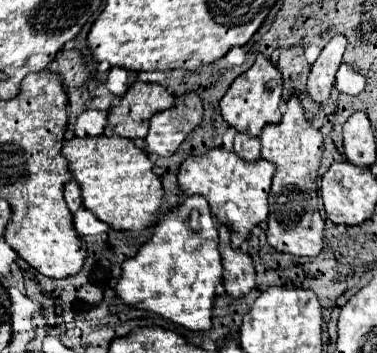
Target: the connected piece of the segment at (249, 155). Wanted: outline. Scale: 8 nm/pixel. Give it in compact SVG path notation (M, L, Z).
M239 133L235 135L235 153L239 157L243 157L245 161L253 161L259 157L259 151L261 151L261 139L259 137L251 137L251 135L245 135L245 133Z

